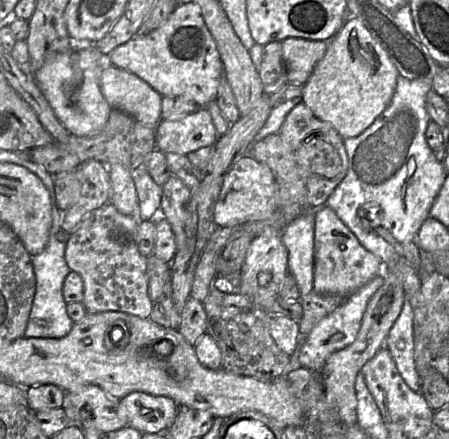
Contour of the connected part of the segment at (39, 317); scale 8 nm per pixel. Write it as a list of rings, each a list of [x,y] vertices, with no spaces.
[[[49,235],[44,251],[32,258],[36,278],[36,293],[24,338],[63,338],[70,333],[74,325],[67,314],[67,303],[62,293],[64,280],[71,272],[65,260],[67,242],[68,240],[65,242],[58,241],[56,235]]]

